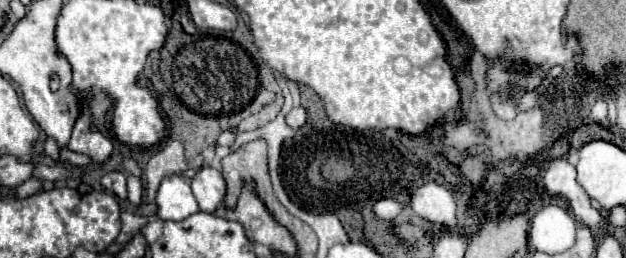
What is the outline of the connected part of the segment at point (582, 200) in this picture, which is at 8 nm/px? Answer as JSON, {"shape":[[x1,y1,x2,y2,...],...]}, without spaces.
{"shape":[[564,157,548,163,548,169,544,171,542,181,544,181,544,187,548,189,550,195,564,197,570,203,572,213,584,225,596,227,602,221,602,215,592,207,592,199,588,197,588,193,576,183,574,165,570,165]]}

